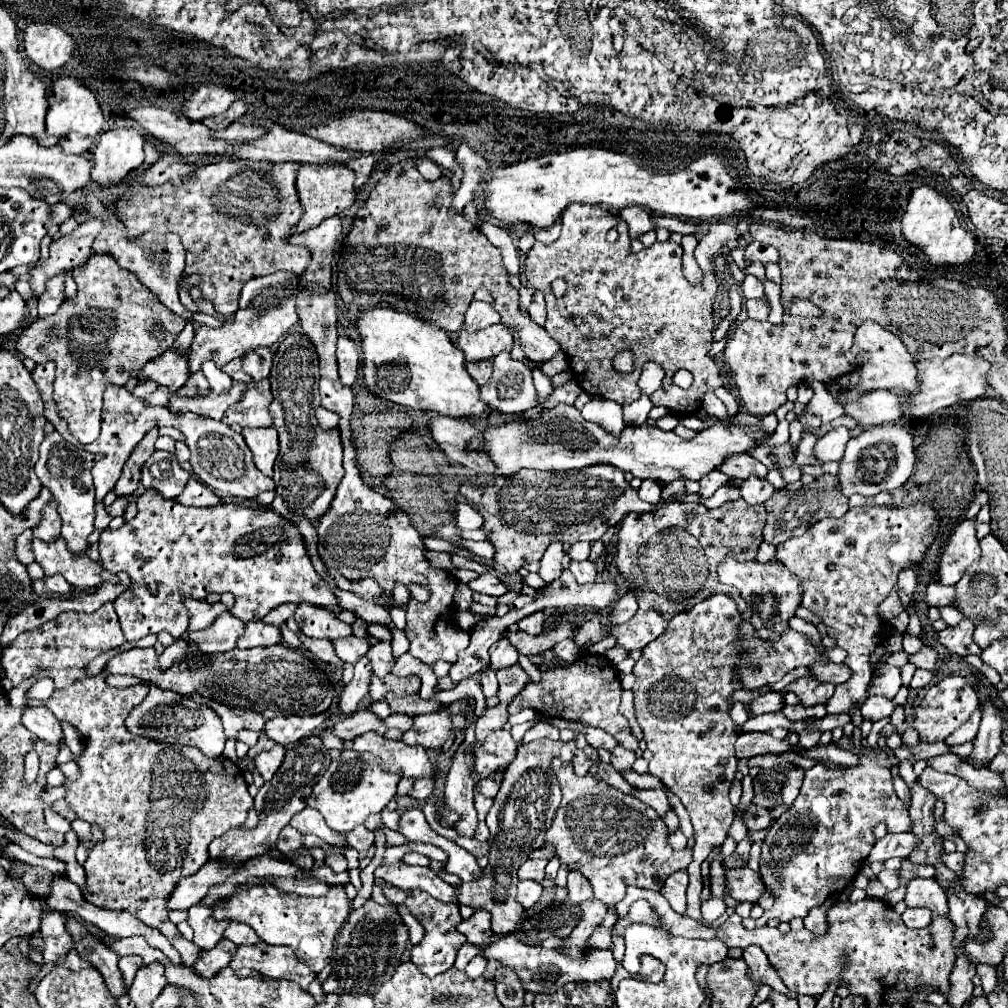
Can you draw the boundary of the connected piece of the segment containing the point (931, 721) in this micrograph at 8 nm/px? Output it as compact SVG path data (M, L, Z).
M945 676L943 680L939 680L937 684L933 684L925 698L921 700L921 704L915 710L911 728L915 728L919 732L919 742L925 744L935 744L935 742L945 742L949 734L953 734L965 720L969 720L969 716L981 706L979 702L979 694L977 688L973 684L969 684L969 678L965 676Z

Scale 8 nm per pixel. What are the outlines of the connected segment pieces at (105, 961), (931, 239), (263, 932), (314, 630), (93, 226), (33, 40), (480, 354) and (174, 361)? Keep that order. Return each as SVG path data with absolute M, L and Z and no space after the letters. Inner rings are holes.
M67 918L67 932L71 934L73 942L75 942L75 950L79 952L79 956L87 962L91 962L99 972L101 976L105 978L105 984L109 988L109 992L113 996L121 996L127 992L125 984L123 984L123 978L121 978L121 972L117 968L117 960L119 956L109 950L99 938L91 936L87 932L87 928L75 920L75 918Z
M923 184L911 192L907 210L903 214L903 236L911 244L919 246L933 266L967 264L975 254L975 238L961 226L951 200L929 184Z
M341 884L333 886L321 898L305 898L297 894L285 894L273 886L257 886L231 896L221 906L215 906L213 916L217 920L227 918L227 920L239 920L249 924L263 942L271 946L293 948L295 956L303 964L309 964L313 972L321 972L331 962L335 934L349 916L349 908L351 908L349 904L351 902Z
M299 604L295 616L293 616L303 630L305 636L309 638L327 638L327 640L337 640L337 638L347 638L351 636L351 626L341 622L335 614L321 606L313 604Z
M89 218L87 222L79 224L79 228L67 236L61 236L59 240L53 240L49 246L49 260L39 262L31 270L31 288L35 296L43 294L45 282L53 278L55 274L65 274L75 270L75 266L83 266L87 258L91 258L93 252L93 240L99 236L99 232L107 226L103 218Z
M31 24L25 30L25 54L43 70L61 68L73 54L73 38L55 24Z
M491 324L487 328L477 330L475 334L467 330L459 330L457 348L465 352L467 362L489 360L503 350L511 350L513 336L503 324Z
M169 348L159 358L147 362L141 378L143 380L155 380L161 386L167 386L171 392L175 392L189 378L187 356L181 354L181 350L177 350L177 348Z

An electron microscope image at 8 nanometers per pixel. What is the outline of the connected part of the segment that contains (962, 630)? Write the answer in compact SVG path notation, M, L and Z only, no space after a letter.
M967 618L967 620L961 620L957 626L949 626L945 630L941 630L937 636L939 636L939 642L949 650L949 652L955 652L959 656L969 656L969 654L981 654L983 650L973 642L973 622Z

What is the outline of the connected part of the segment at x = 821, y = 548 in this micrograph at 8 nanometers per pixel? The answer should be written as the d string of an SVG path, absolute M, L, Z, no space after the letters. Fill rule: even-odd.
M915 502L907 506L859 506L849 508L841 518L823 518L815 526L811 526L803 536L789 538L787 542L777 546L777 558L787 564L801 580L803 580L803 600L801 604L823 618L827 626L827 634L837 642L839 648L847 652L843 660L849 666L851 676L847 682L835 686L835 694L825 702L827 714L841 714L847 712L855 726L863 722L861 706L869 696L869 684L873 678L871 670L871 654L877 646L881 646L887 638L887 626L881 620L877 608L895 588L897 574L907 568L915 568L923 562L925 552L937 538L937 528L941 526L941 516L931 504Z

